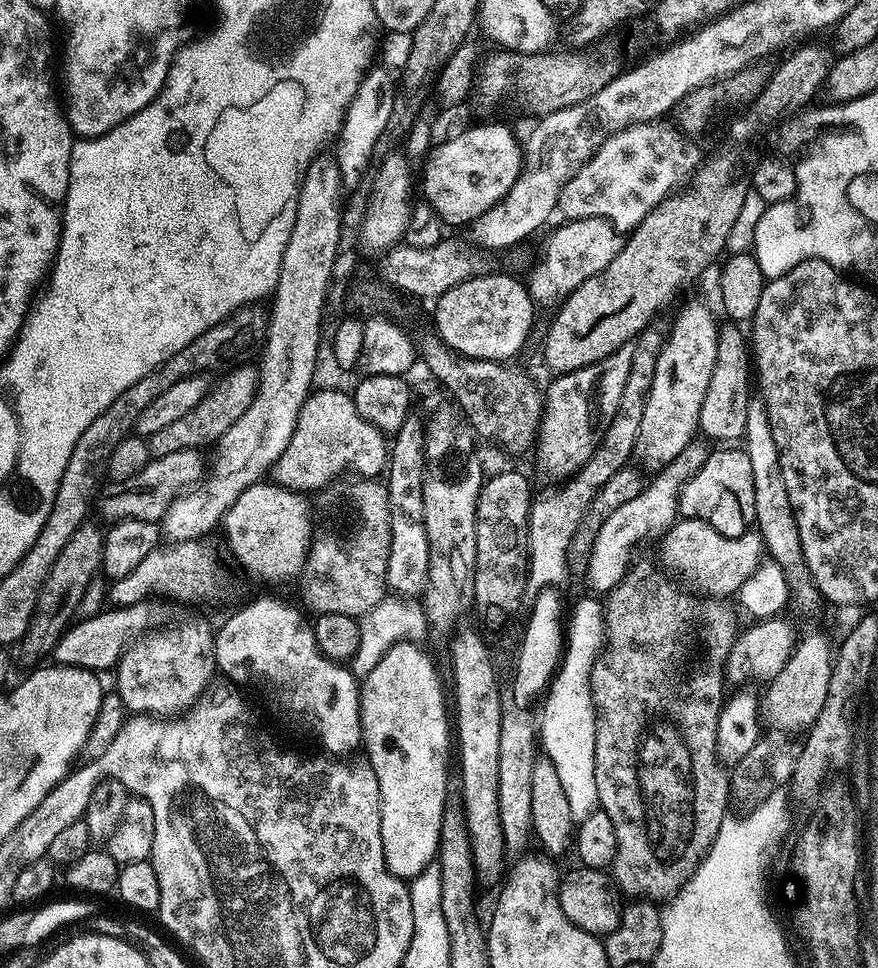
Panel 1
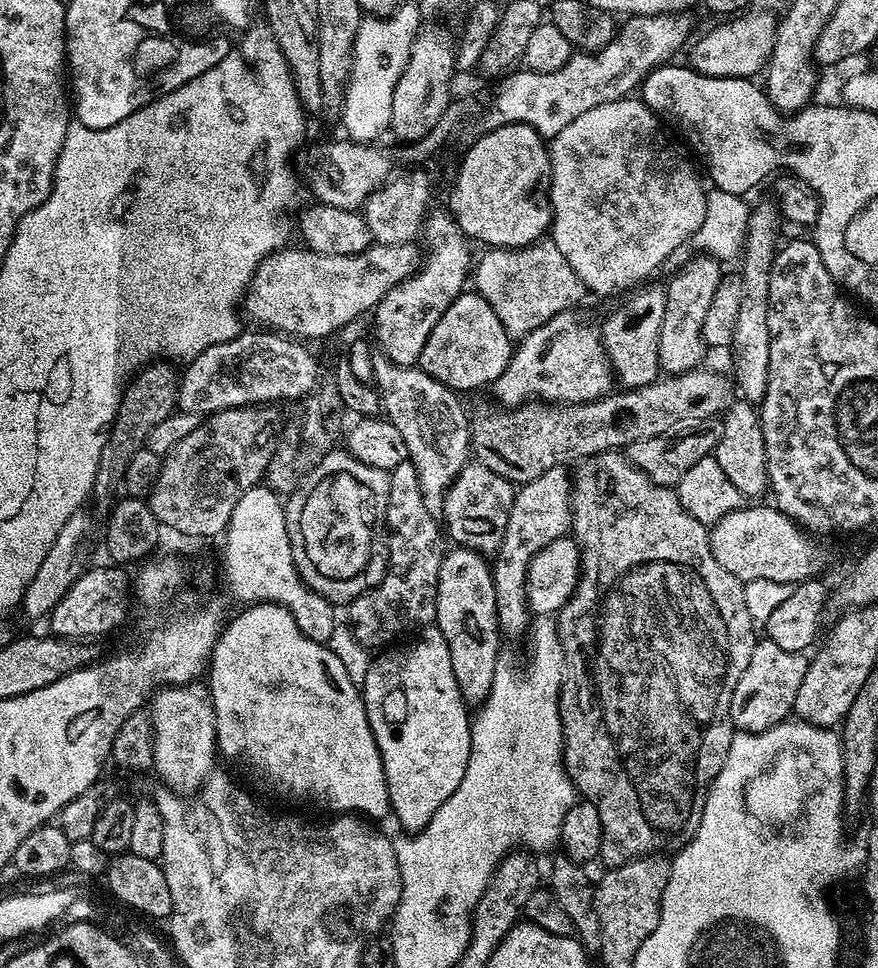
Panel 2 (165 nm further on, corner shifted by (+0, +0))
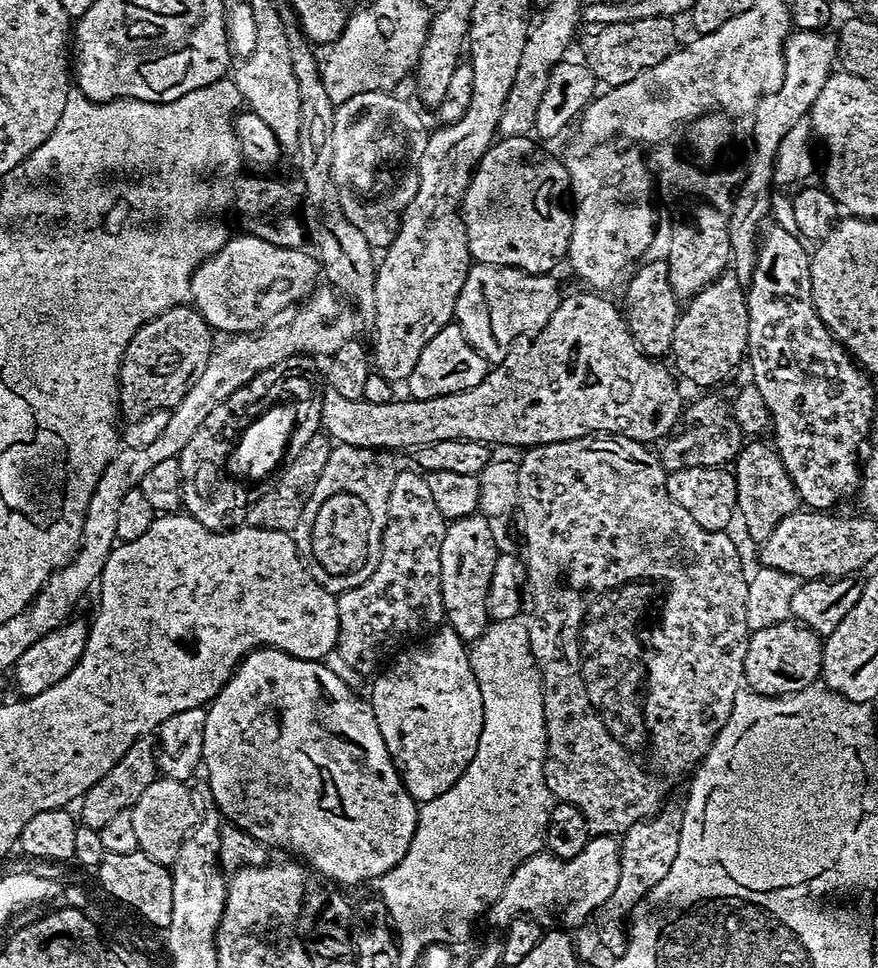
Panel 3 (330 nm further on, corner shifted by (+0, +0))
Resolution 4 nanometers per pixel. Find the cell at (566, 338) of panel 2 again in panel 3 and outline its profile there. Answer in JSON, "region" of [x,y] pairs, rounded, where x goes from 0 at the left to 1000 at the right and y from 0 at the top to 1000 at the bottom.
{"region":[[[675,300],[663,301],[653,306],[644,305],[626,333],[622,333],[615,343],[587,351],[576,370],[572,370],[572,374],[564,377],[544,399],[489,413],[448,411],[444,415],[390,411],[385,403],[370,400],[369,410],[362,413],[368,441],[378,442],[376,450],[383,459],[429,465],[476,465],[482,459],[509,455],[548,455],[557,461],[609,461],[675,448],[712,450],[728,455],[735,461],[741,460],[741,455],[755,456],[765,449],[777,434],[771,389],[764,383],[761,385],[751,371],[737,368],[727,358],[715,340],[712,323],[703,315],[702,319],[691,310],[691,305]]]}

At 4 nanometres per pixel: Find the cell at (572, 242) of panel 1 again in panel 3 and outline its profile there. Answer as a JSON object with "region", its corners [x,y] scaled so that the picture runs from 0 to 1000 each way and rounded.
{"region":[[[539,272],[533,278],[531,291],[522,304],[517,331],[535,357],[540,357],[557,377],[569,376],[587,351],[615,343],[617,337],[626,333],[640,309],[638,293],[631,286],[566,273]]]}

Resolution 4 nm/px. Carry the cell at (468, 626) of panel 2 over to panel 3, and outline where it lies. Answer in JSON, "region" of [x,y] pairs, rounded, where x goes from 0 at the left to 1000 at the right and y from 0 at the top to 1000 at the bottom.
{"region":[[[539,531],[516,537],[501,555],[501,627],[509,648],[515,649],[530,663],[541,663],[556,650],[555,611],[567,573],[565,554],[557,534]]]}

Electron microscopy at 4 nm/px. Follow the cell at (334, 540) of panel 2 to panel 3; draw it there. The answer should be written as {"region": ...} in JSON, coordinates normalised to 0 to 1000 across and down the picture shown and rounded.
{"region":[[[383,459],[367,486],[366,493],[358,501],[356,509],[349,514],[344,524],[343,535],[335,549],[337,567],[342,580],[349,589],[372,612],[386,614],[394,610],[403,610],[431,589],[431,581],[435,572],[435,556],[442,534],[442,515],[444,502],[449,502],[449,494],[453,480],[445,466],[426,463],[404,463],[393,459]]]}

